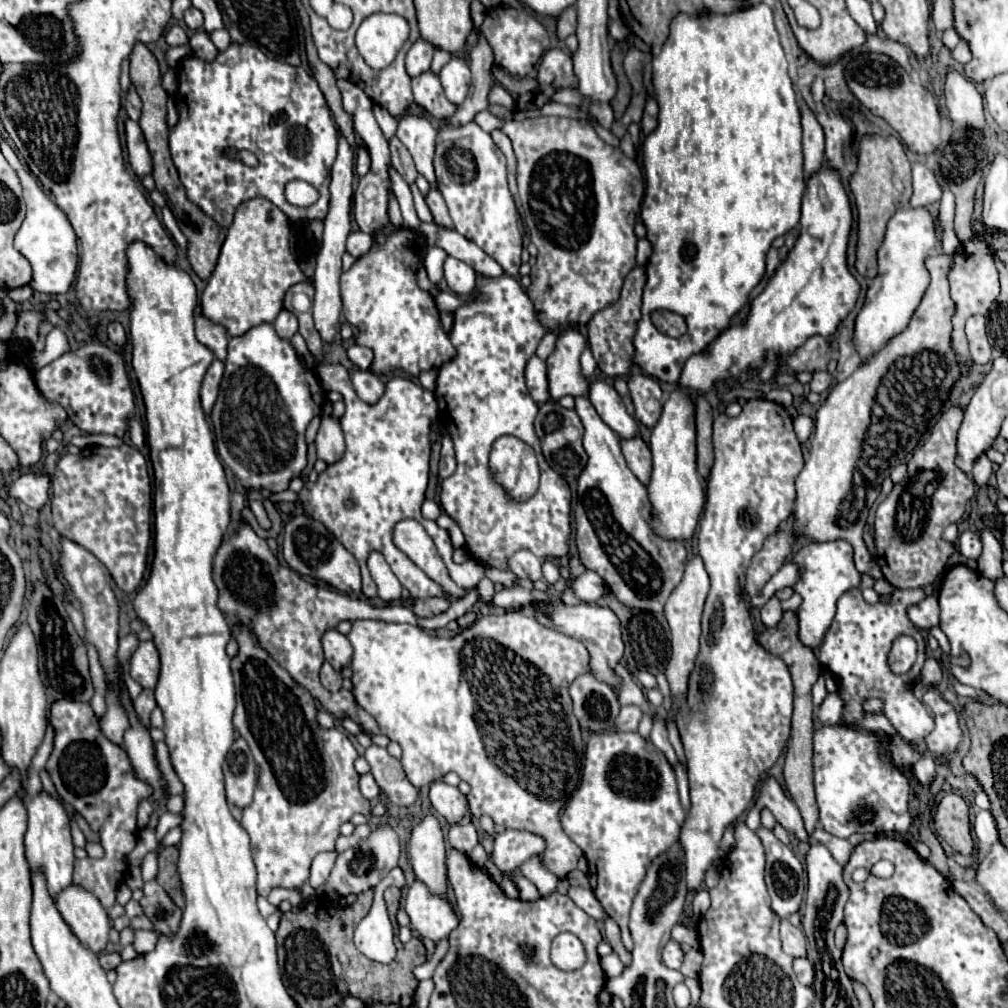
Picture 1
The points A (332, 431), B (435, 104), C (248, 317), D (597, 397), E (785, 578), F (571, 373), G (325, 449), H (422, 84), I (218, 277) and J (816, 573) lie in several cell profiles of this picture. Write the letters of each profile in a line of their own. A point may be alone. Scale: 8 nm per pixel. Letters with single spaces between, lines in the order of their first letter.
A G
B H
C I
D
E
F
J

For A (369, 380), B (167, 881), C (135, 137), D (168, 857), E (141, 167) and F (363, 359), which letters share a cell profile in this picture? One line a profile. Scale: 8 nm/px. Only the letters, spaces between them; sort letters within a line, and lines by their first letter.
A
B D
C E
F

